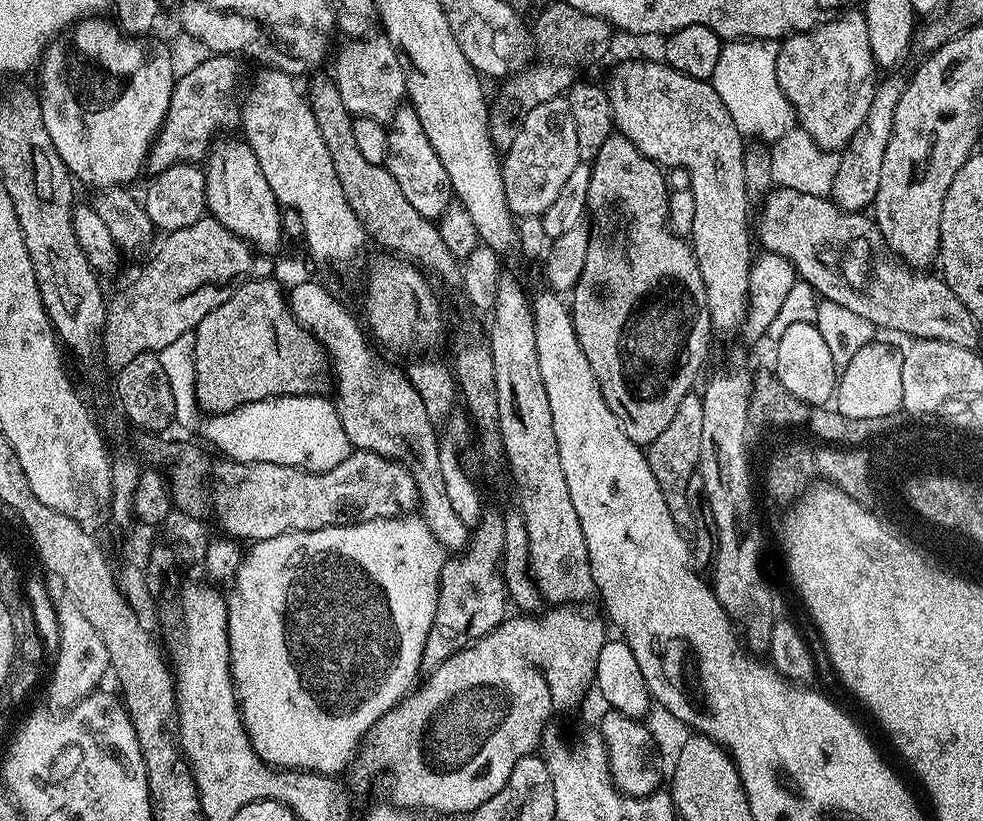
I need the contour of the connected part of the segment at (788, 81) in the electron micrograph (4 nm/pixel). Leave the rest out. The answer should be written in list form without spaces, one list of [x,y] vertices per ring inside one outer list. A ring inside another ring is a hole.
[[[863,11],[785,39],[780,44],[776,73],[782,94],[792,103],[792,112],[800,115],[802,131],[827,152],[847,149],[866,122],[878,87],[878,69]]]

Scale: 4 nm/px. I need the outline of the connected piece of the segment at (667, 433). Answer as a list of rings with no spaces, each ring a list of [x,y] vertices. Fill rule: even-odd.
[[[681,410],[678,414],[674,414],[673,420],[670,421],[670,426],[666,426],[666,430],[662,430],[662,434],[658,434],[658,438],[654,438],[654,442],[647,445],[646,448],[650,470],[654,470],[654,478],[658,478],[658,486],[662,490],[662,498],[666,498],[666,507],[670,509],[670,518],[674,518],[674,522],[682,530],[692,530],[696,527],[694,510],[690,506],[688,487],[690,486],[690,478],[697,475],[700,466],[699,454],[702,450],[702,412],[700,410],[688,411]]]

